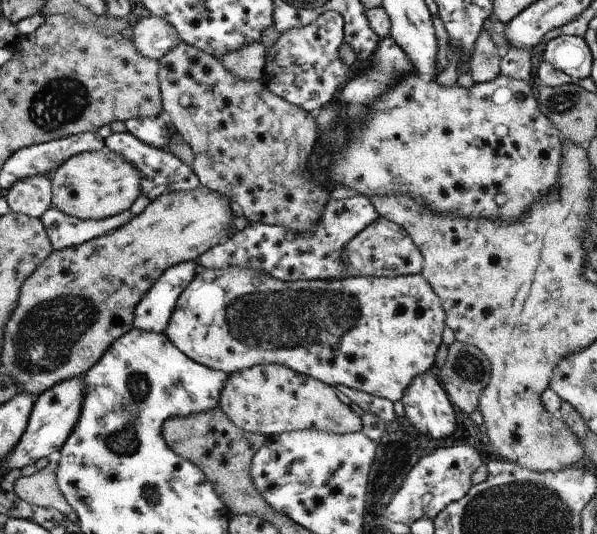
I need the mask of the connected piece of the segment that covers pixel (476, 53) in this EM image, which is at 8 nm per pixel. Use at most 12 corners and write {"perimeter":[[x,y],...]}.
{"perimeter":[[485,27],[468,72],[474,83],[500,75],[502,50]]}

